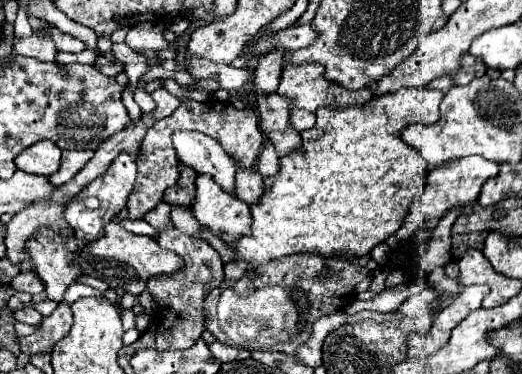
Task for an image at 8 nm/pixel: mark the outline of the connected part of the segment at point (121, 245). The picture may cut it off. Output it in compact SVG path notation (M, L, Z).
M114 221L106 225L104 237L88 243L86 249L76 253L74 257L76 257L76 265L82 267L82 271L86 271L86 275L102 279L112 289L124 289L126 293L132 293L136 297L146 289L148 279L152 279L156 275L174 275L176 271L180 271L180 267L184 267L184 261L176 253L162 249L150 237L128 233L124 227L120 227Z

